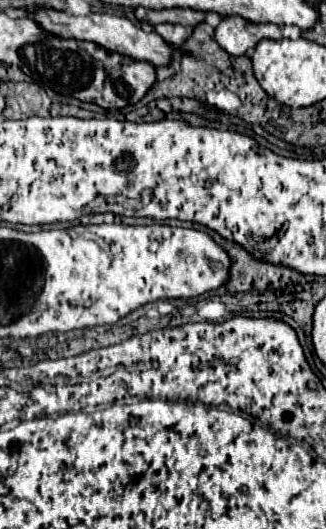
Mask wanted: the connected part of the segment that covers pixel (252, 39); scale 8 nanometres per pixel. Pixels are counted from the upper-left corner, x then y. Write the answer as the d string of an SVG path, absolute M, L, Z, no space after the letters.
M224 16L216 28L216 42L232 56L248 54L260 40L282 40L276 24L254 24L240 16Z

